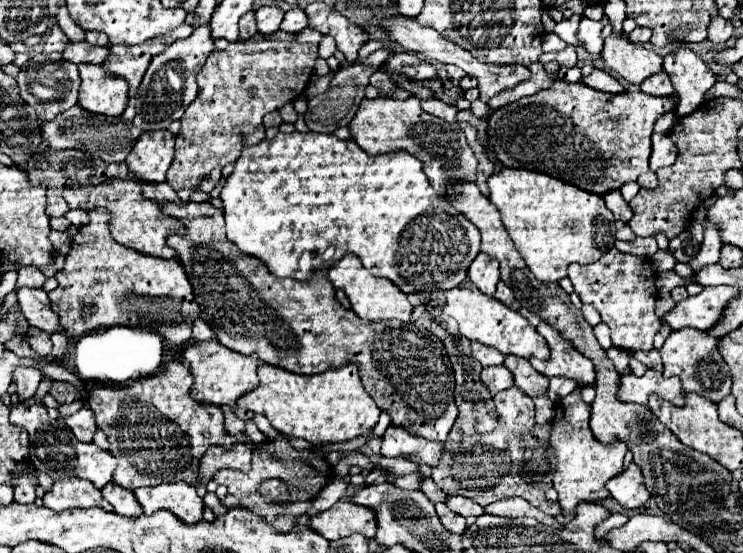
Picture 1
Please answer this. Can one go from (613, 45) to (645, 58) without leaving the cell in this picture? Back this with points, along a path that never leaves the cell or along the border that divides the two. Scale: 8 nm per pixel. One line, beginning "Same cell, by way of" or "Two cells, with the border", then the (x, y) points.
Same cell, by way of (644, 59)

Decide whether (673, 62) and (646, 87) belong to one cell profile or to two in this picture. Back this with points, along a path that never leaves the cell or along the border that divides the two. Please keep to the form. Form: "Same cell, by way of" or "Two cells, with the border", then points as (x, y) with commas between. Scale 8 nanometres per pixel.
Two cells, with the border (663, 70), (666, 71), (667, 76), (670, 78), (670, 81), (672, 82), (674, 89), (676, 90), (676, 97)

